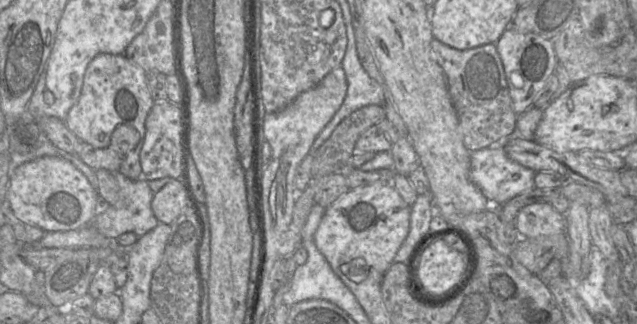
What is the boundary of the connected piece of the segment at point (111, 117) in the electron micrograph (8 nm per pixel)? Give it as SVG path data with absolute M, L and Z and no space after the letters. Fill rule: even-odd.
M98 54L88 65L85 71L80 97L76 104L69 110L64 122L81 142L85 142L95 148L107 148L110 144L113 131L119 125L134 127L139 132L139 142L124 158L119 172L129 179L136 180L142 178L140 151L145 138L145 121L153 104L154 100L147 82L147 72L126 58L124 54Z

